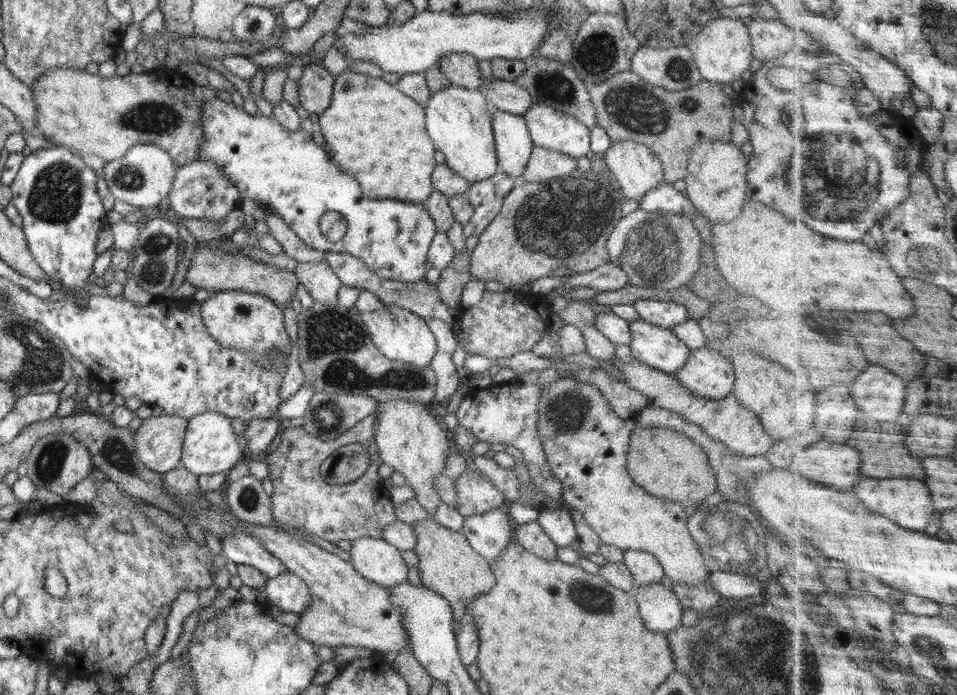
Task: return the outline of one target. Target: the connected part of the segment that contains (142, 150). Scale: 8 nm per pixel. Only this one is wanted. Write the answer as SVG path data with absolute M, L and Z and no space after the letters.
M136 144L122 158L107 162L101 177L116 200L138 207L142 212L153 213L160 200L172 190L176 171L177 166L166 150L154 144Z

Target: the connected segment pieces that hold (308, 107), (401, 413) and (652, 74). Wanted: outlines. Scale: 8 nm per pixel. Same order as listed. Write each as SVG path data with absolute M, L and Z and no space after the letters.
M306 61L303 70L298 88L300 105L308 113L322 115L332 102L334 84L332 74L321 61Z
M414 401L378 402L375 412L377 412L377 423L374 429L374 442L379 457L386 466L391 466L406 477L406 484L414 489L415 499L422 508L433 514L441 503L441 498L433 486L433 480L442 475L446 456L454 450L446 438L448 428L427 406Z
M685 46L665 49L640 47L631 60L631 72L650 85L666 88L666 91L682 91L703 80L693 59L692 50Z

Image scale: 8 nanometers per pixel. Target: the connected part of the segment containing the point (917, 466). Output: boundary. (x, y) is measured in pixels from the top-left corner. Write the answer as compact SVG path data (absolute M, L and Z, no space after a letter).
M874 431L874 436L852 435L848 444L863 452L862 472L866 477L914 477L923 481L927 478L923 461L908 450L907 436Z

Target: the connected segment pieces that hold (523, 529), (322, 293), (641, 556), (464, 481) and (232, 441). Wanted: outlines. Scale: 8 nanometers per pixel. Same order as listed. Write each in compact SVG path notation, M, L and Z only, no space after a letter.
M537 521L519 524L516 527L516 542L519 542L526 551L545 560L558 558L558 546L551 541Z
M297 262L295 275L314 301L338 307L338 291L342 284L328 263Z
M630 549L623 552L623 556L623 564L629 569L635 587L661 583L664 569L652 554Z
M471 466L455 480L455 508L466 518L494 509L505 509L505 496L480 472Z
M203 412L202 414L190 417L188 419L188 426L186 427L186 434L182 445L181 464L186 467L186 470L198 476L220 474L228 472L236 463L245 459L243 448L240 447L239 440L234 429L230 425L231 419L216 412Z

